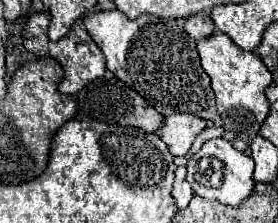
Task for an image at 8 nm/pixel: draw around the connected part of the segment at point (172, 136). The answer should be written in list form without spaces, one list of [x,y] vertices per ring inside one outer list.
[[[170,114],[158,130],[160,138],[170,148],[172,156],[186,156],[194,138],[204,130],[206,120],[192,114]]]

